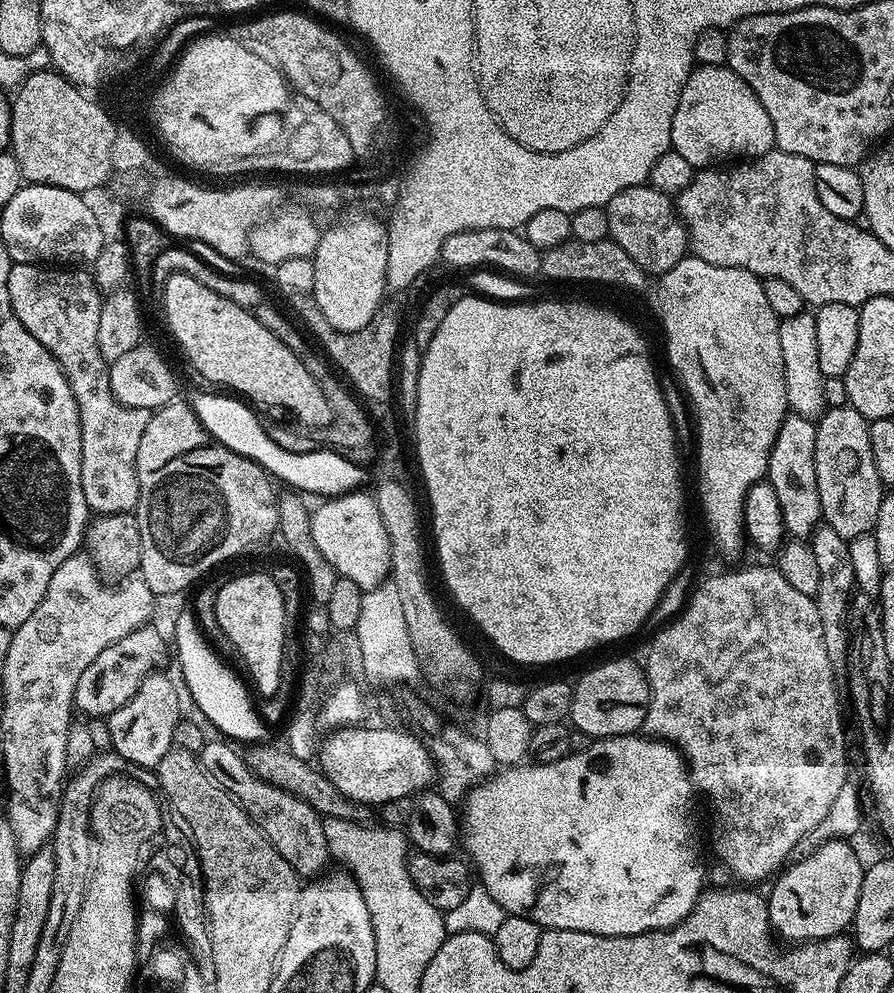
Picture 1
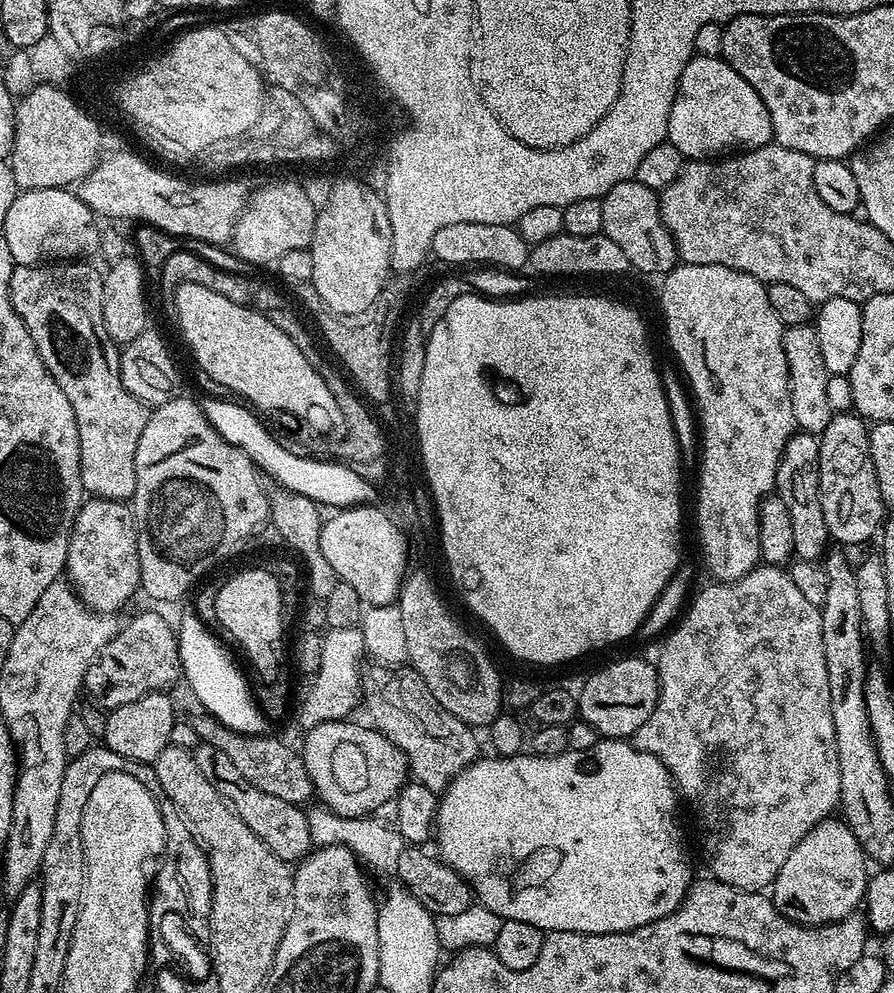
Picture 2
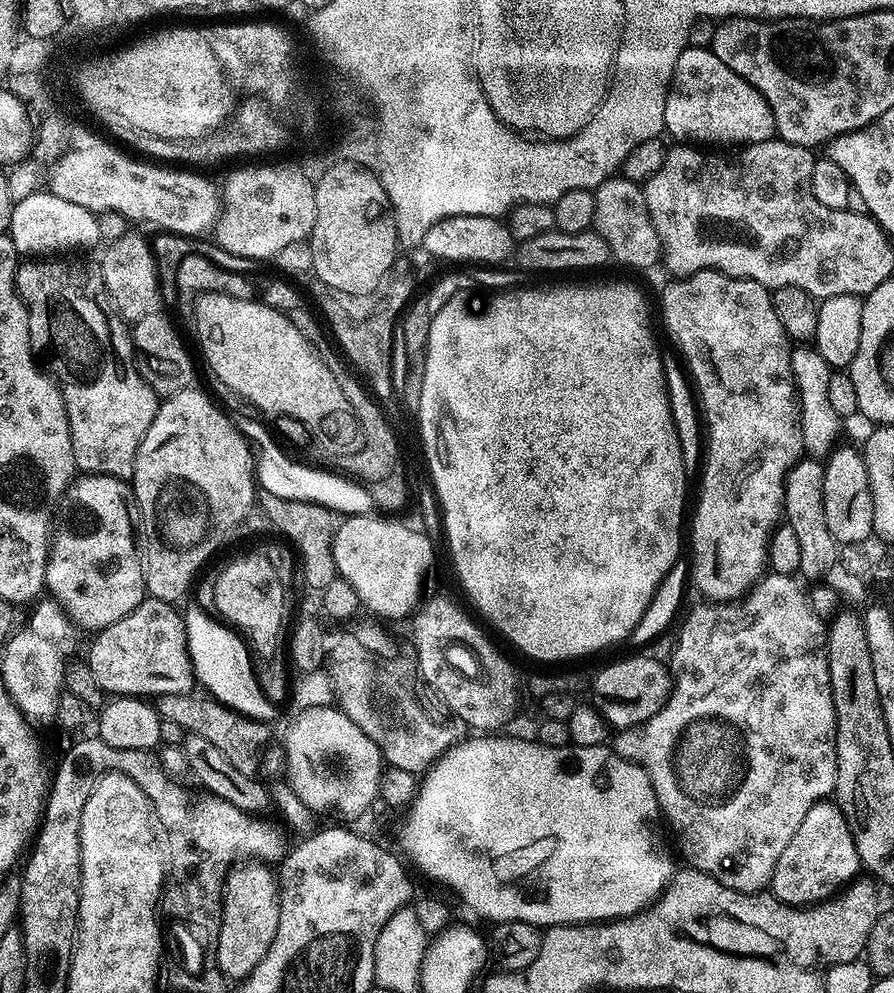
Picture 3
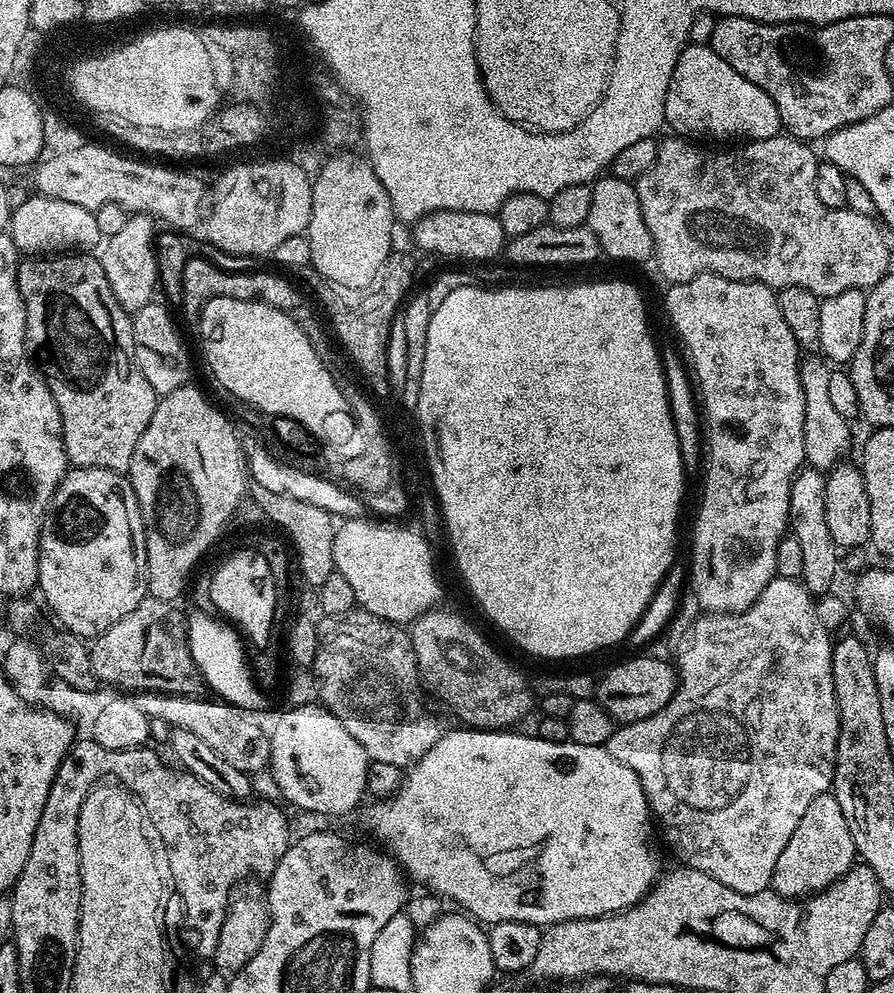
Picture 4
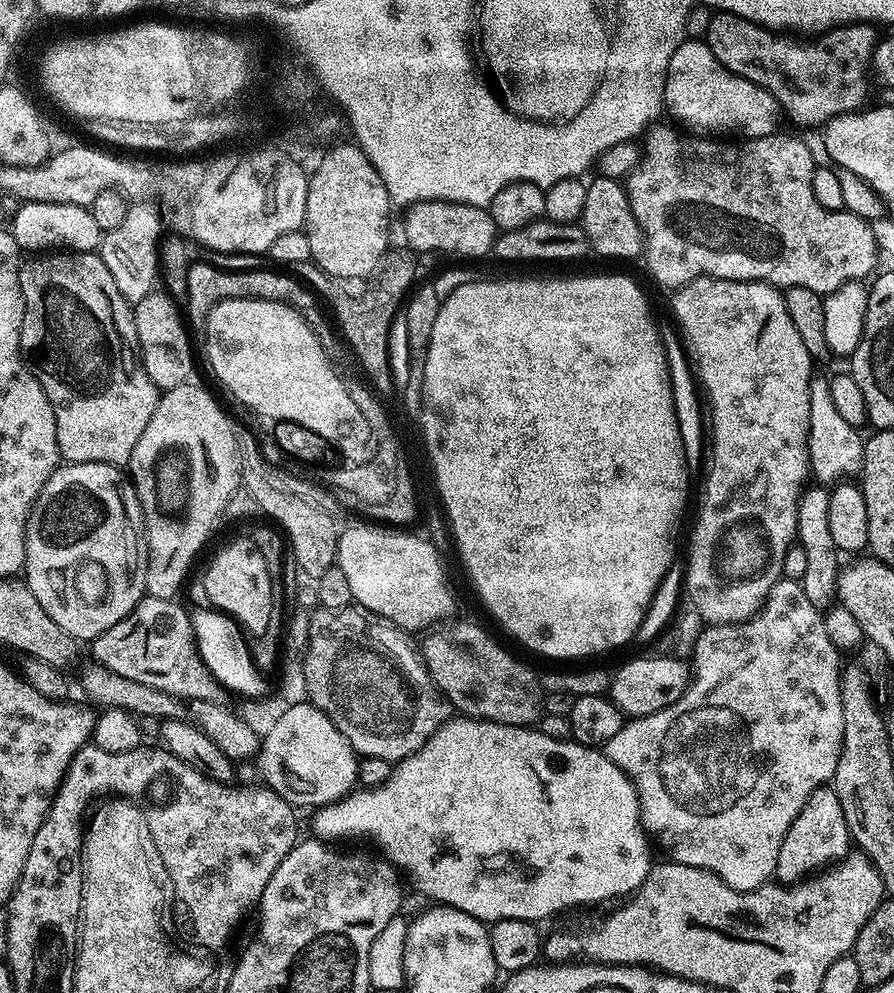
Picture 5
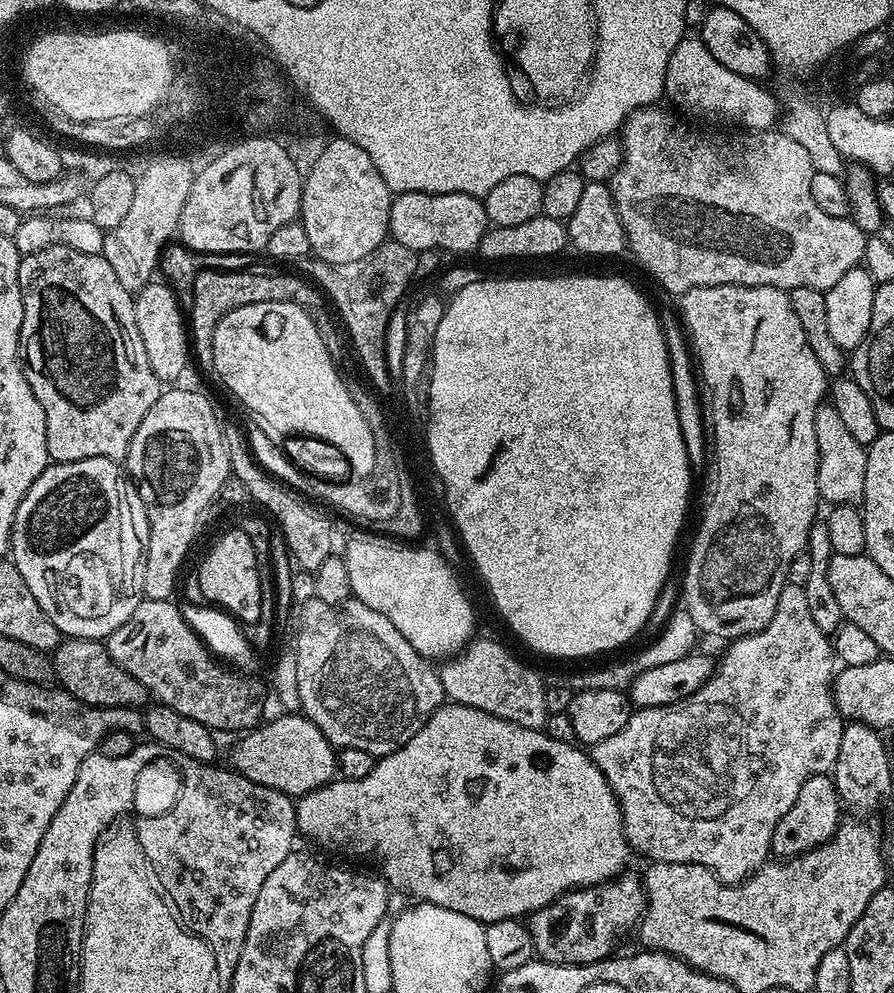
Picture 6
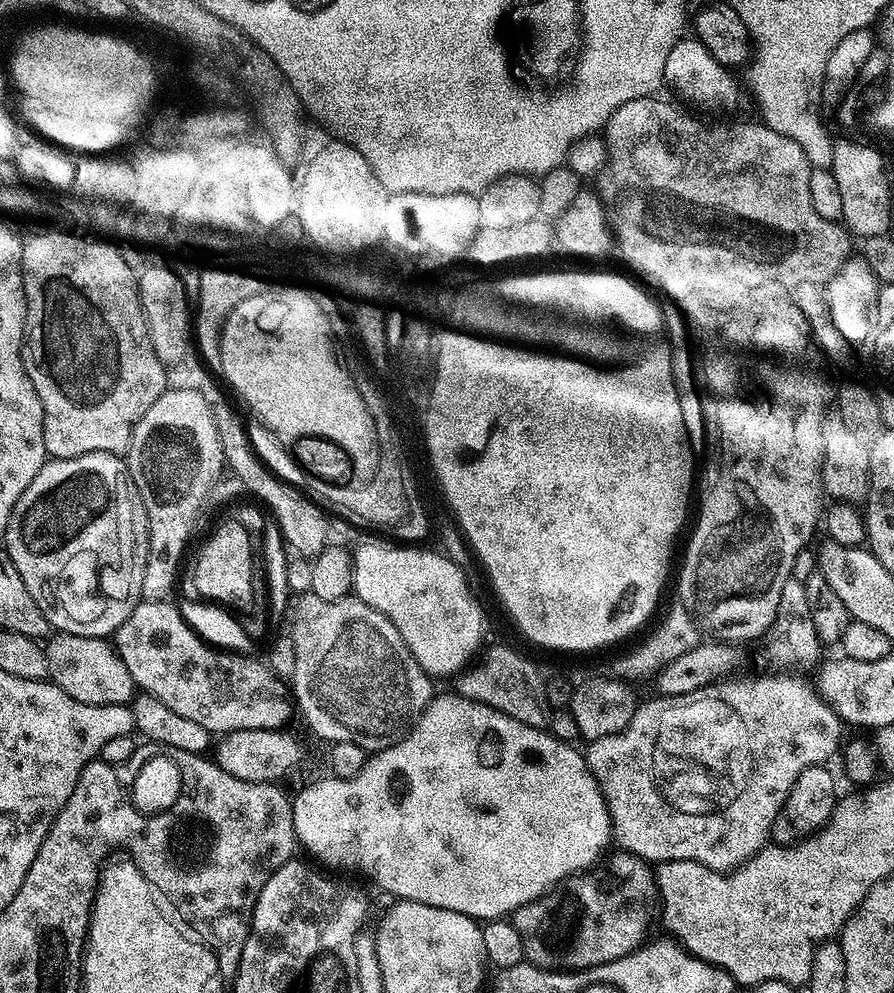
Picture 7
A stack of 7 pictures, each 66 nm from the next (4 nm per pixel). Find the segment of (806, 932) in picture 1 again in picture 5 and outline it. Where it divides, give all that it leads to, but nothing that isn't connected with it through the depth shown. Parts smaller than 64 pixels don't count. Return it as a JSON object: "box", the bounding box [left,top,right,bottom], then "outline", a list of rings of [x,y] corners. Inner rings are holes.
{"box":[775,786,849,884],"outline":[[[832,786],[819,788],[814,790],[814,794],[810,794],[810,798],[806,798],[806,806],[798,810],[798,818],[790,822],[790,830],[786,830],[786,838],[782,838],[782,846],[778,846],[775,879],[781,884],[793,884],[843,859],[849,850],[848,827],[846,818],[842,814],[842,802],[838,802],[836,789]]]}

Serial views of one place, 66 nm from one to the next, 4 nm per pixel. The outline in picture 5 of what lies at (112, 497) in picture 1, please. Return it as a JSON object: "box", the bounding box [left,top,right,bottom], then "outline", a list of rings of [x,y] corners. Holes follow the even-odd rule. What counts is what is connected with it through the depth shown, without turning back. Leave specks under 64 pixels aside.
{"box":[20,250,161,465],"outline":[[[56,250],[29,260],[29,264],[27,261],[20,266],[24,299],[20,354],[54,410],[61,461],[127,465],[161,397],[156,383],[146,374],[138,351],[133,305],[119,292],[113,275],[96,252]]]}

